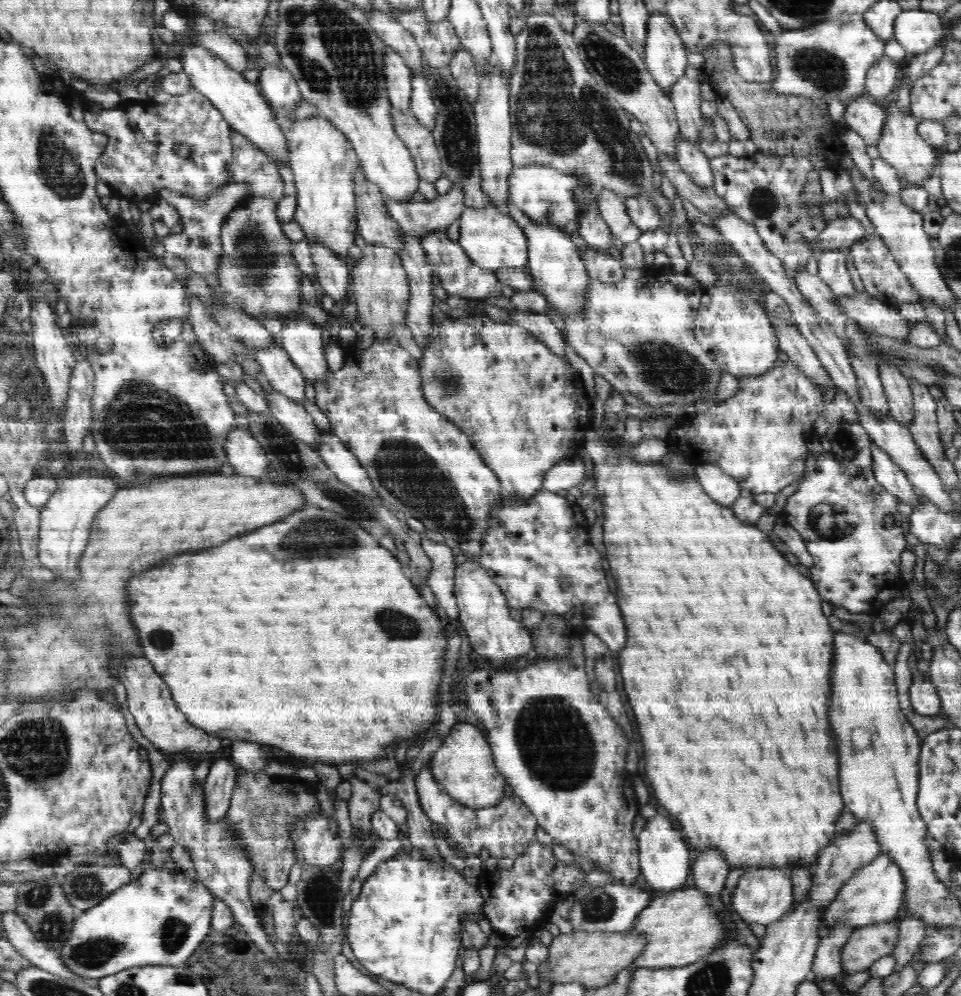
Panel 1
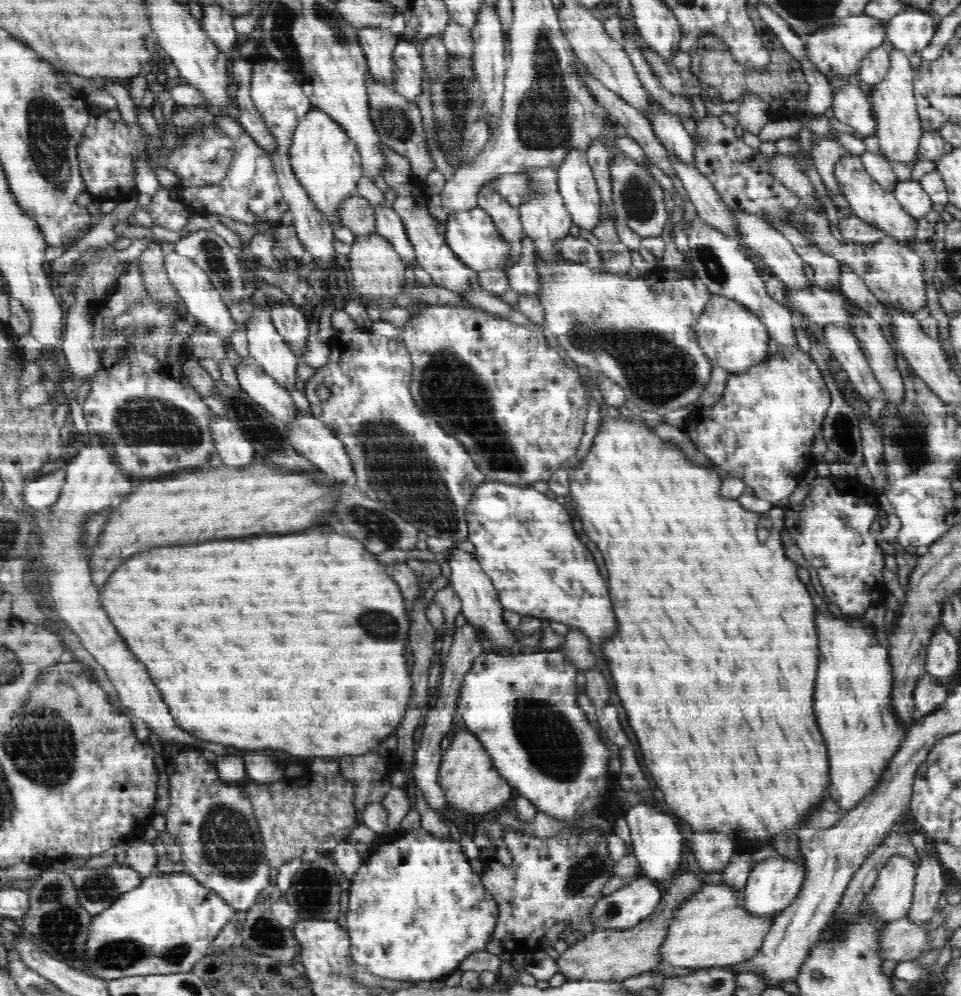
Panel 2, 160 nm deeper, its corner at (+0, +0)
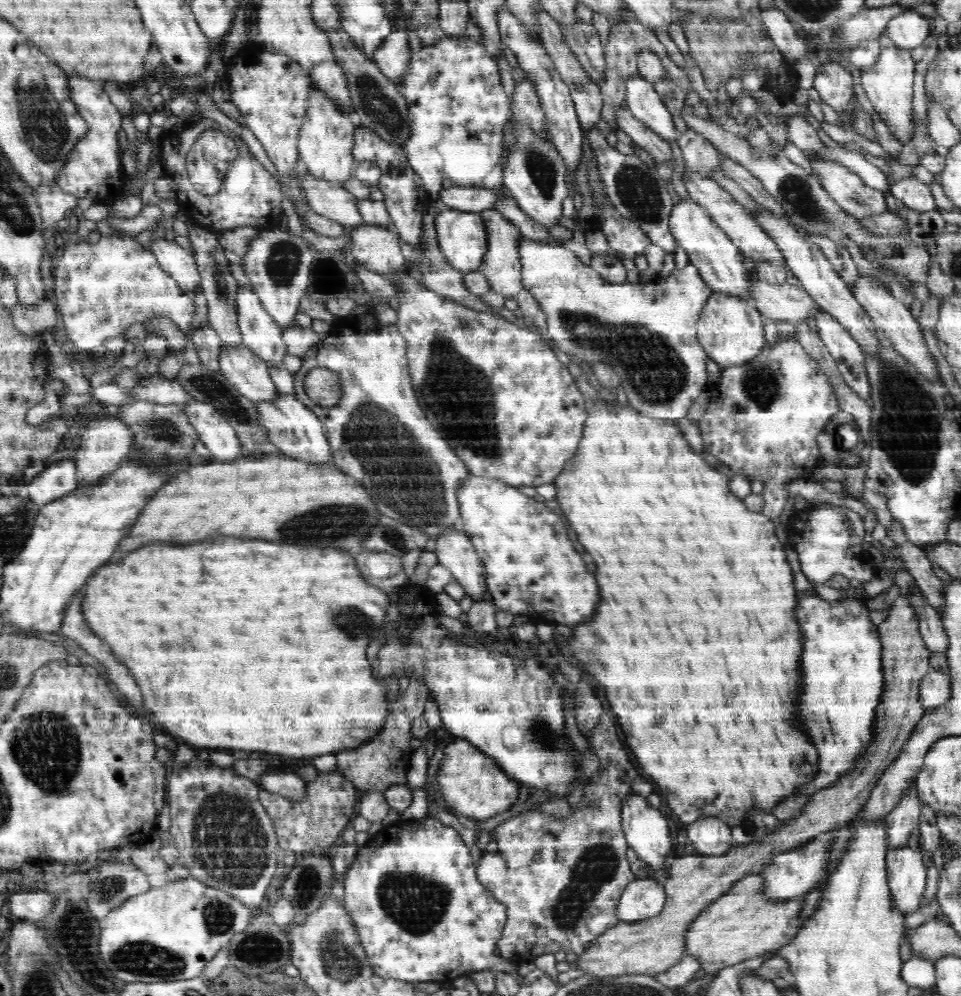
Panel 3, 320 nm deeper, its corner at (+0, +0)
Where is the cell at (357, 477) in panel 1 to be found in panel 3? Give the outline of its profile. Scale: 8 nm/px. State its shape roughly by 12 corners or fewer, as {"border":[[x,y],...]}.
{"border":[[295,396],[254,403],[279,454],[334,462],[323,421]]}

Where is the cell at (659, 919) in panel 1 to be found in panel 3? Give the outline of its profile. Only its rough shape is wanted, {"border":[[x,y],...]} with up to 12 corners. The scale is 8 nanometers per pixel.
{"border":[[742,877],[689,922],[705,974],[790,944],[803,897]]}

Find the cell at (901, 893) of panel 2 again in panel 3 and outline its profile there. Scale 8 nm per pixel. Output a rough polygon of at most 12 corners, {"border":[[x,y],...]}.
{"border":[[920,850],[888,851],[885,874],[896,910],[921,906],[927,868]]}

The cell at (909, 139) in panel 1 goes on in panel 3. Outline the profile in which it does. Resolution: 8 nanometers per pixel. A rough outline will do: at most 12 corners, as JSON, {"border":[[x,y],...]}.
{"border":[[890,45],[860,75],[900,142],[912,135],[911,49]]}

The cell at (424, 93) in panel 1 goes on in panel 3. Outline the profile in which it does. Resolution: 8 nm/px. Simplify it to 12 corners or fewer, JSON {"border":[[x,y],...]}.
{"border":[[406,33],[387,36],[372,59],[395,84],[408,68]]}

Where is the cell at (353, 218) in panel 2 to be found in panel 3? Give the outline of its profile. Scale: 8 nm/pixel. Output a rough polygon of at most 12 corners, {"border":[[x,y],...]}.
{"border":[[296,166],[315,212],[346,227],[364,223],[344,187]]}

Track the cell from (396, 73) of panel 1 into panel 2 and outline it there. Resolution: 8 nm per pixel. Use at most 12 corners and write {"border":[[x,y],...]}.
{"border":[[376,27],[357,32],[370,76],[394,88],[396,35]]}

